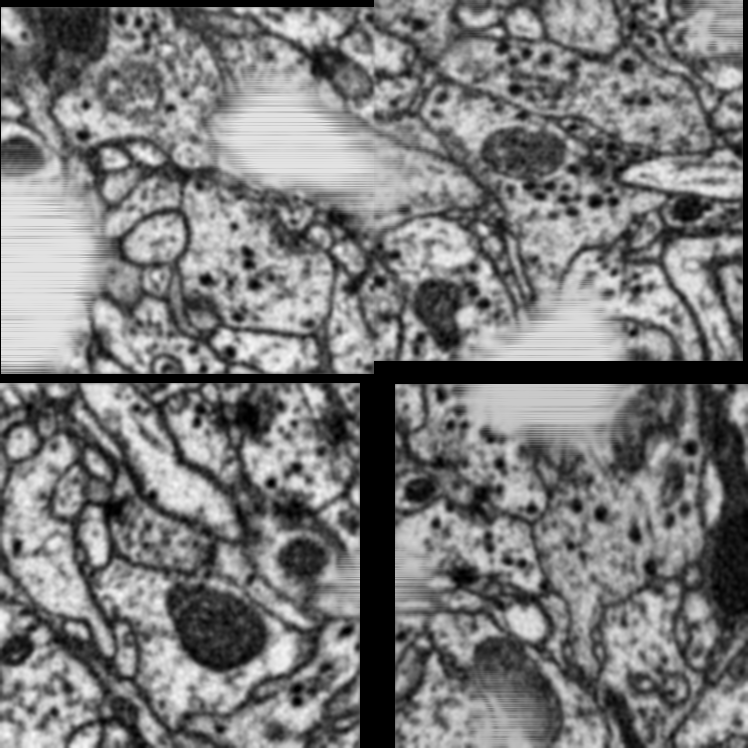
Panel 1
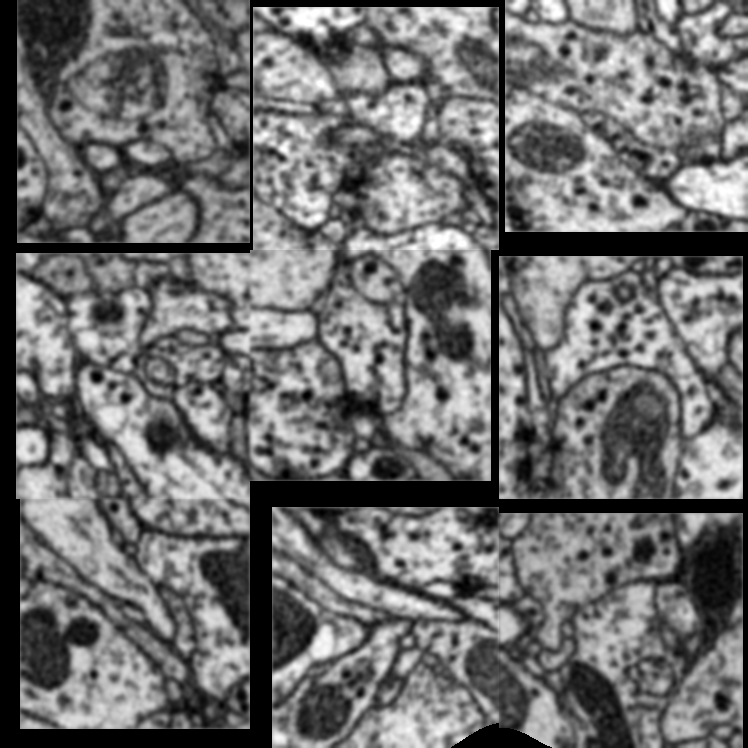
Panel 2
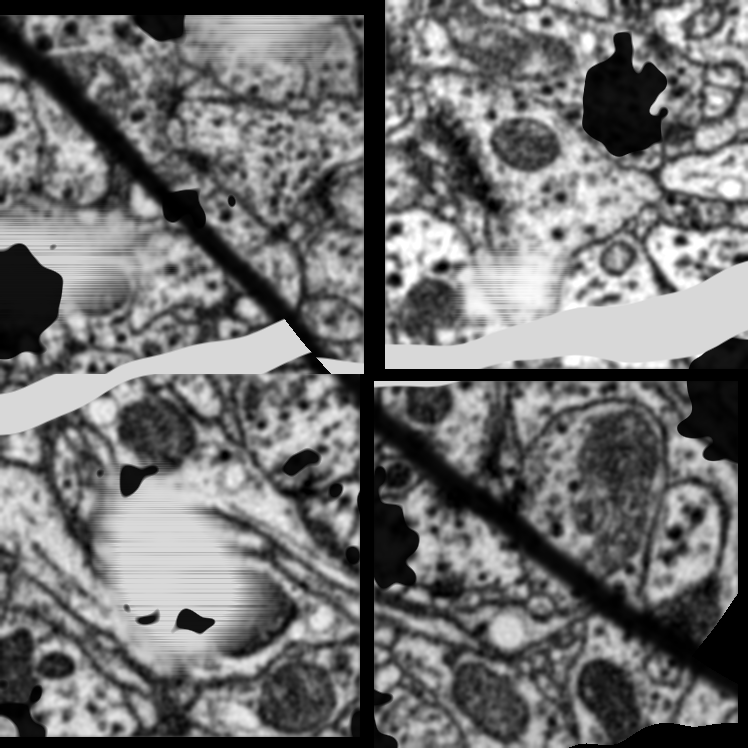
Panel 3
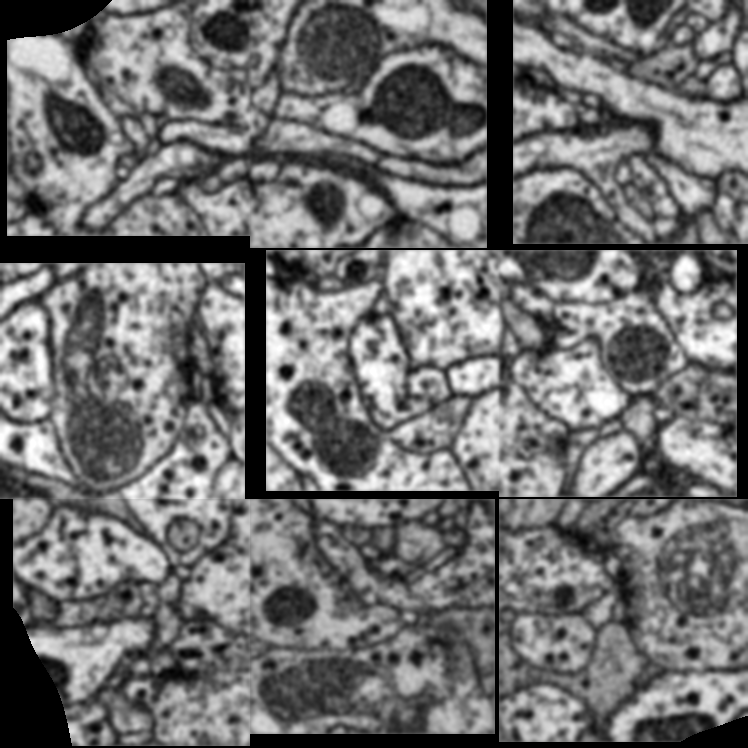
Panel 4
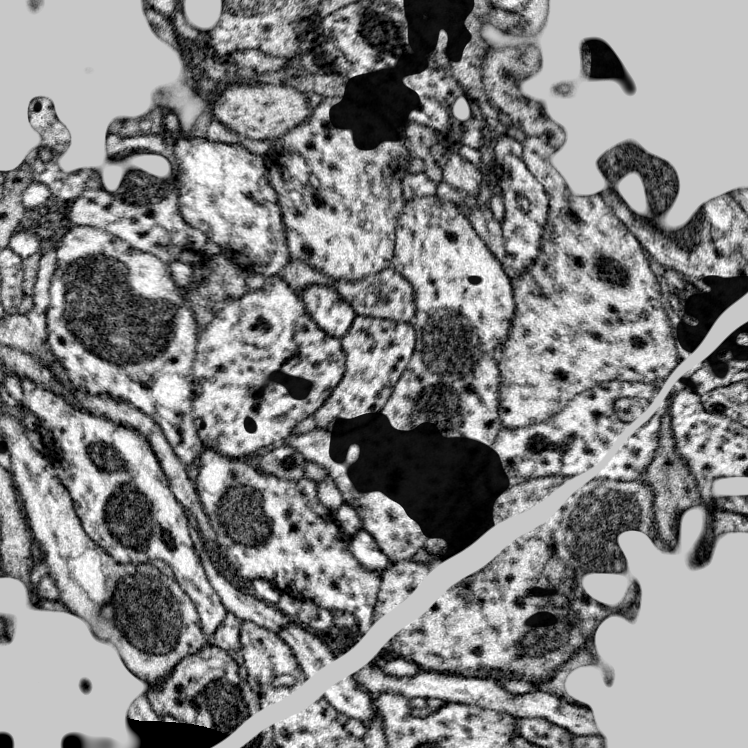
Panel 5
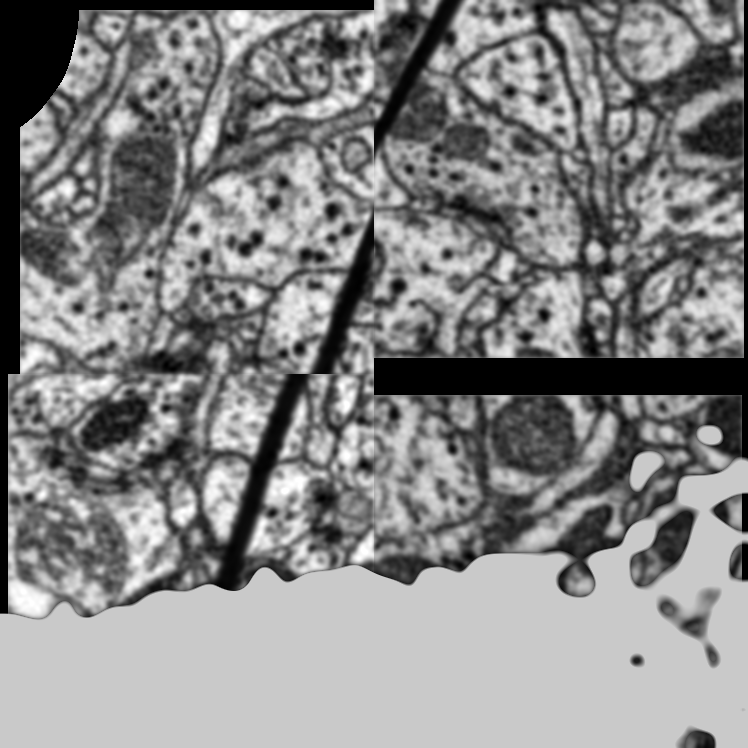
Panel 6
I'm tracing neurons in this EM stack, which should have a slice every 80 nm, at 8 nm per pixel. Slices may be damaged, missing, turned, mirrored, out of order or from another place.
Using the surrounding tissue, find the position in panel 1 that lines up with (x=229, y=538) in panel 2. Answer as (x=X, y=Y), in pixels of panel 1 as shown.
(x=197, y=574)

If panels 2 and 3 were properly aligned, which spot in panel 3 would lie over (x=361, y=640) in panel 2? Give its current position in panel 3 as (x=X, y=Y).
(x=338, y=629)

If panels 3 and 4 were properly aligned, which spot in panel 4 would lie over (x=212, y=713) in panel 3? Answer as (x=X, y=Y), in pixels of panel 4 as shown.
(x=413, y=7)

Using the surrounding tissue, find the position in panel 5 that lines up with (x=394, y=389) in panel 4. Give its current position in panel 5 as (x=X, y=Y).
(x=377, y=357)

